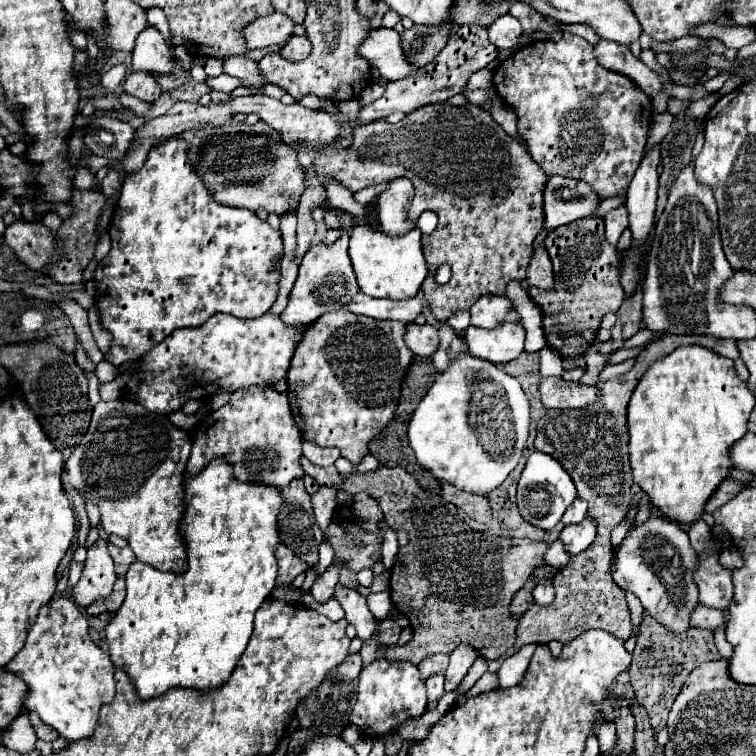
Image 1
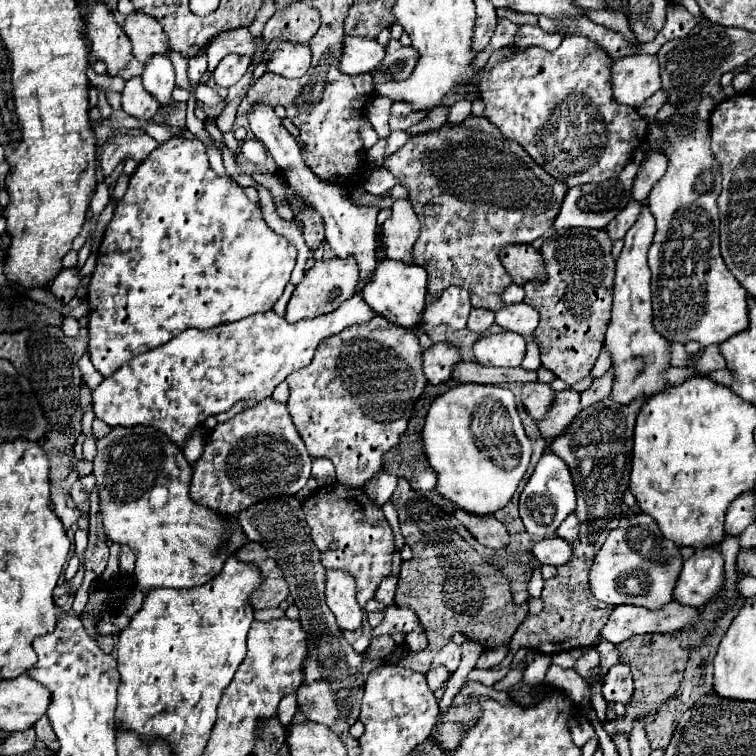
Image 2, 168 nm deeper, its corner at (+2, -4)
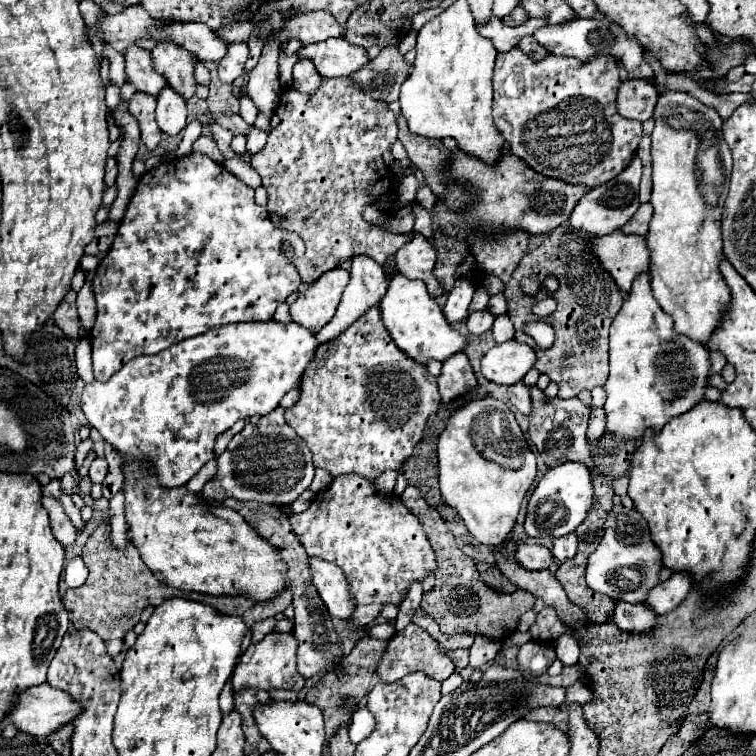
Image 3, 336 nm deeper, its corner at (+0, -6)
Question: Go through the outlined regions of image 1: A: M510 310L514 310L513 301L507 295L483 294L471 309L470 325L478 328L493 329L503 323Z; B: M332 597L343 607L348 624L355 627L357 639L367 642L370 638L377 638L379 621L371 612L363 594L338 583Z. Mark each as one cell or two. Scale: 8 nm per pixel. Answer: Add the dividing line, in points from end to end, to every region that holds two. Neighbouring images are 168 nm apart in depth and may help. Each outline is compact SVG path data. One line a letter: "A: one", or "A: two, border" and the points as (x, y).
A: one
B: one

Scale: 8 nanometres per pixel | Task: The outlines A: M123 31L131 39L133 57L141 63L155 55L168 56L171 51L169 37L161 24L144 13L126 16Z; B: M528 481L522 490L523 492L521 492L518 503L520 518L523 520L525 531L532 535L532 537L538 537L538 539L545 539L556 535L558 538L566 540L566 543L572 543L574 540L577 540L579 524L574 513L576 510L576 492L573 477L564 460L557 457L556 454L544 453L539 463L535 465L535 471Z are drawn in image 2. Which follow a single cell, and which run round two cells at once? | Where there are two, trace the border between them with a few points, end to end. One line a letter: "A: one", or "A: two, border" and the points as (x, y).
A: one
B: two, border (573, 513), (556, 528), (556, 534)

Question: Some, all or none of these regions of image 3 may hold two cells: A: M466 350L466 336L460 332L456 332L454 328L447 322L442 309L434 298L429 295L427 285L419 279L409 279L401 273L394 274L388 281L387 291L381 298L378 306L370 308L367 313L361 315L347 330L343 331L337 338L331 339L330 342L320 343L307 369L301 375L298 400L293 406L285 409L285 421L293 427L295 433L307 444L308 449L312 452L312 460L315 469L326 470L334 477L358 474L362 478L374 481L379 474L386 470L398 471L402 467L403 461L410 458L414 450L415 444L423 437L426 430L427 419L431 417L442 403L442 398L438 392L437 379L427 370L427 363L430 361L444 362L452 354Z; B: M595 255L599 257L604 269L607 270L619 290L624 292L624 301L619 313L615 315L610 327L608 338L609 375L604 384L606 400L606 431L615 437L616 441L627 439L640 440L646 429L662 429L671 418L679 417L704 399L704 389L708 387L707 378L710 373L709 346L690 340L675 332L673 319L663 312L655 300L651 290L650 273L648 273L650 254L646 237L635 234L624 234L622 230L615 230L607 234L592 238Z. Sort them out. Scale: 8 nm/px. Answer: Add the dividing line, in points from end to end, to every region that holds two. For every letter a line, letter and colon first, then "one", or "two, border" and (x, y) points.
A: two, border (378, 306), (380, 319), (390, 338), (413, 360), (425, 365)
B: two, border (646, 272), (644, 270), (640, 272), (624, 293)

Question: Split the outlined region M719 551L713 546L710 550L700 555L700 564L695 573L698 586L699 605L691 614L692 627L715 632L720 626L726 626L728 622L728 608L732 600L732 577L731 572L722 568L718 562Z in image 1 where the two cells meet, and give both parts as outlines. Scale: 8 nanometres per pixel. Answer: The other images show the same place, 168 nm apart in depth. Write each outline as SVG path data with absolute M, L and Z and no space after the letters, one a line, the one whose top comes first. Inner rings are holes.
M713 546L710 550L700 555L700 564L698 571L695 573L699 603L706 608L728 611L733 593L732 577L729 570L720 566L718 554L718 549Z
M701 603L695 607L691 614L690 623L692 627L715 632L720 626L726 626L728 622L728 611L706 608Z

